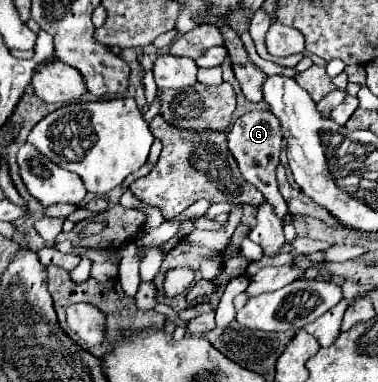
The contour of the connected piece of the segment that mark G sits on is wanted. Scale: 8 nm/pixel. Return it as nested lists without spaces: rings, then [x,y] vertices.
[[[251,111],[241,115],[231,131],[227,133],[227,147],[231,151],[231,155],[235,157],[241,175],[245,177],[247,183],[255,185],[266,200],[272,205],[276,215],[284,222],[287,213],[287,204],[285,203],[281,193],[277,191],[277,179],[275,179],[275,169],[279,165],[279,151],[281,151],[281,123],[277,121],[277,117],[271,111]]]

